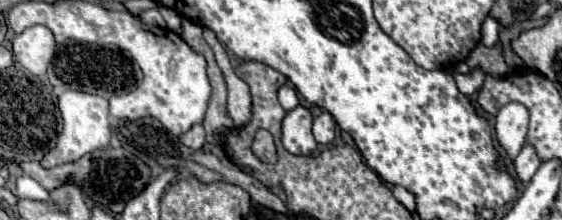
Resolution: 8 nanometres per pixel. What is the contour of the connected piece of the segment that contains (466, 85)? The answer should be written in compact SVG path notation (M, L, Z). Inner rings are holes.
M475 68L471 74L455 74L455 80L457 80L457 86L463 94L471 96L475 94L481 86L483 86L483 80L485 80L485 72L481 68Z

